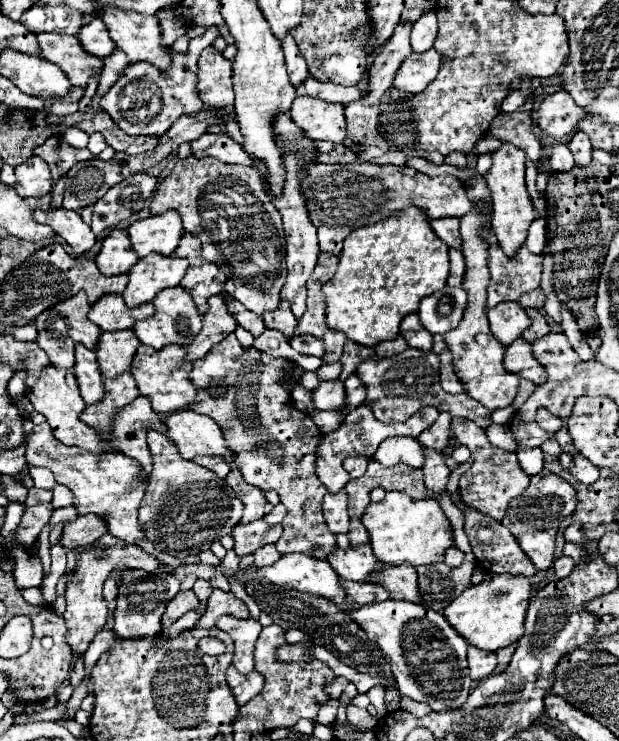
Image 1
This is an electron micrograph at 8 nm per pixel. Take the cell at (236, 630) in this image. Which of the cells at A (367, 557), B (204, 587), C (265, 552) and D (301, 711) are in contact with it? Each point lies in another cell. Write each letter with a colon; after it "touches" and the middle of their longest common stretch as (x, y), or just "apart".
A: apart
B: apart
C: apart
D: touches (254, 649)

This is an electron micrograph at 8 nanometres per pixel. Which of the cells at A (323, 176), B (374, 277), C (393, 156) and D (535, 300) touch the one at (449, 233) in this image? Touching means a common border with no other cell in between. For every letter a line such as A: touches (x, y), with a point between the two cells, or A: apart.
A: touches (445, 217)
B: touches (437, 235)
C: apart
D: apart

